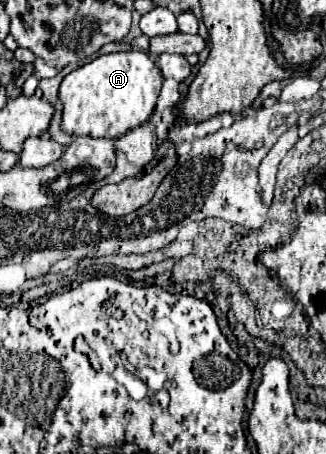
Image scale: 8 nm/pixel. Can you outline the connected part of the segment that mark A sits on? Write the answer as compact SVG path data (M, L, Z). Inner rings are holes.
M146 52L104 54L70 72L60 84L60 100L64 104L62 130L74 136L120 138L142 126L154 112L162 88L162 72Z

